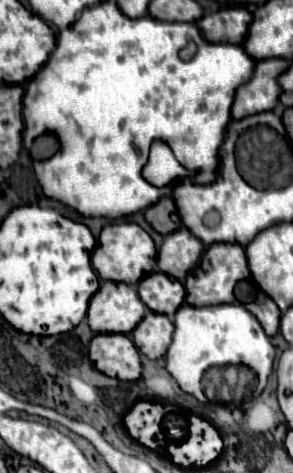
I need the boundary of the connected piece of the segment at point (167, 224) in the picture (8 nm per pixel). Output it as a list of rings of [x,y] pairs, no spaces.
[[[165,197],[157,205],[151,205],[145,211],[145,219],[161,235],[169,235],[169,233],[173,233],[173,231],[177,231],[181,227],[177,207],[175,207],[171,197]]]

